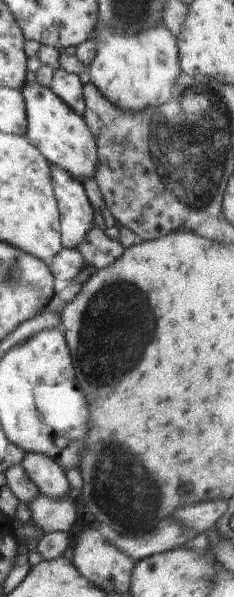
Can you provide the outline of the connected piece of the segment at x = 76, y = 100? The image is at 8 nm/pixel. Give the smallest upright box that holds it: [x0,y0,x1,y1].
[50,68,86,117]

